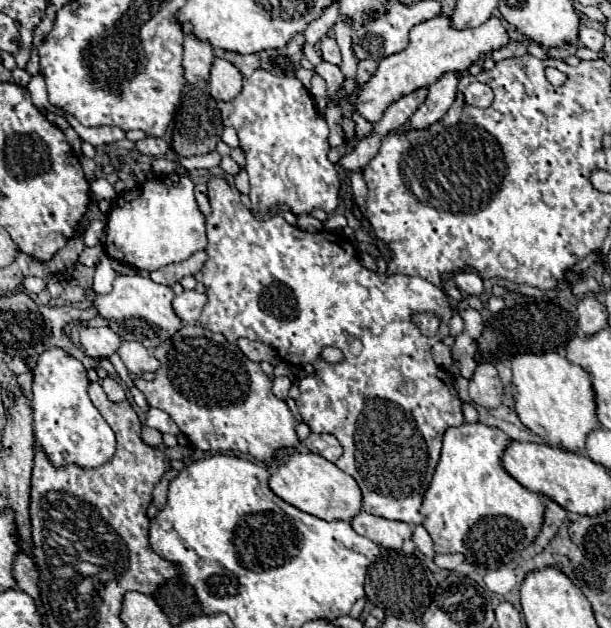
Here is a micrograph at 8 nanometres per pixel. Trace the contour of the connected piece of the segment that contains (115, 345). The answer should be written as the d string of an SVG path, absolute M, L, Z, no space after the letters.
M87 327L87 329L81 329L79 341L81 341L83 351L93 359L111 357L121 345L119 335L113 333L109 327L97 327L97 329L89 329Z

